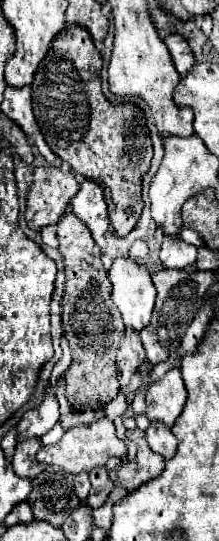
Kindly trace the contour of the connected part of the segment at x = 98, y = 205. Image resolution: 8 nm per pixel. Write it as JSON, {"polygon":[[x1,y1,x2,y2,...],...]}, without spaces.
{"polygon":[[92,180,82,182,82,186,80,186,78,194,74,196,74,200,70,202,70,206,72,206,74,216,90,228,90,234,96,240,96,244,100,248,104,248,110,222,108,222,108,212,106,212,102,188]]}

